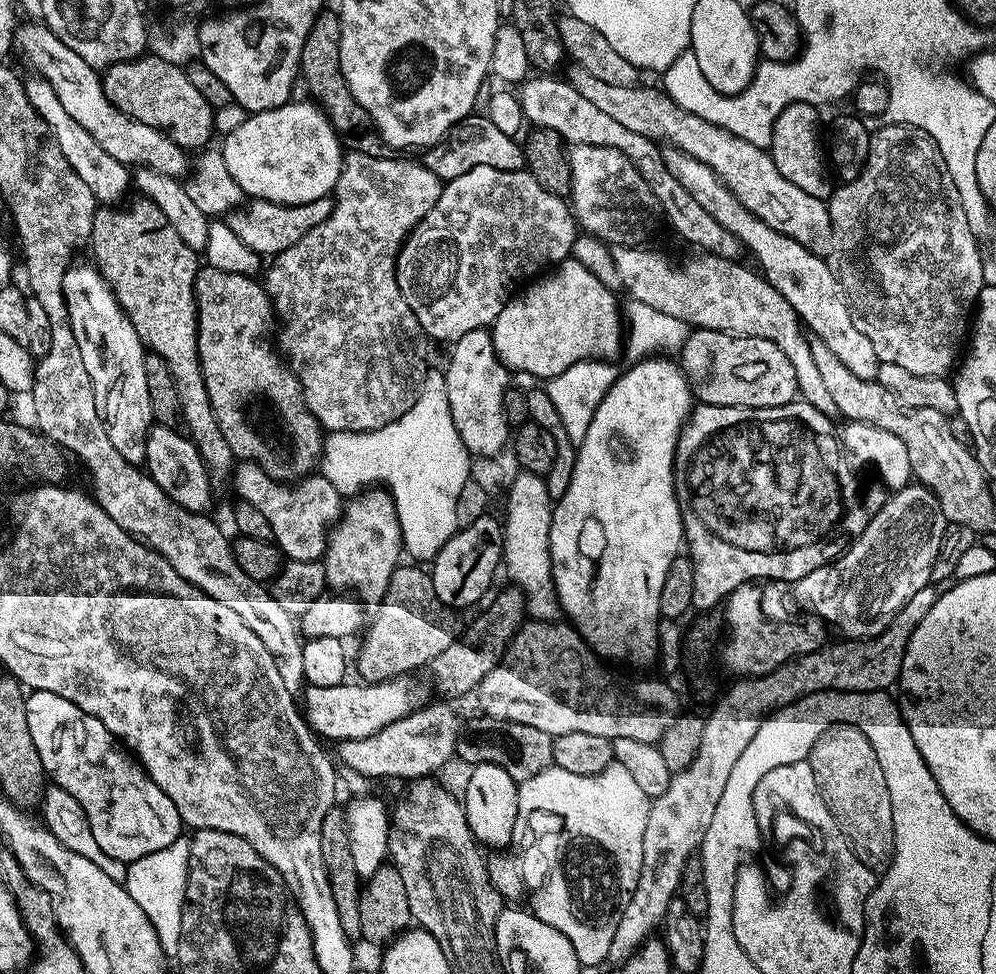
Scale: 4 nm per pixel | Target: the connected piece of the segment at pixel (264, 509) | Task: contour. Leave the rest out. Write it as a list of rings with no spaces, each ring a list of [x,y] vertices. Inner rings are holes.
[[[240,462],[234,468],[237,497],[260,510],[273,528],[272,540],[288,560],[320,560],[328,545],[330,529],[342,515],[342,497],[322,474],[295,486],[269,479],[259,467]]]

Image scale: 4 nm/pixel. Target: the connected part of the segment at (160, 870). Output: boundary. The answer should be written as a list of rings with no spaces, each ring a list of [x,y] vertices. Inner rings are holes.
[[[184,838],[170,842],[166,850],[154,850],[154,854],[146,854],[128,864],[126,887],[130,898],[134,898],[134,902],[142,906],[146,918],[150,918],[158,934],[158,942],[164,950],[165,957],[168,958],[175,957],[180,945],[187,877],[188,840]]]

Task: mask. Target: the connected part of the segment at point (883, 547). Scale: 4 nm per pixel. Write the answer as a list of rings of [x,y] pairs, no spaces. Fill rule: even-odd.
[[[913,482],[906,488],[897,488],[860,536],[832,563],[824,564],[818,570],[810,570],[810,574],[795,581],[790,588],[791,595],[805,613],[823,620],[825,625],[832,627],[833,624],[841,632],[841,637],[871,640],[890,626],[898,610],[902,610],[902,606],[906,606],[906,602],[910,602],[918,590],[929,587],[934,558],[938,558],[938,546],[942,546],[942,534],[948,525],[938,498],[923,484]]]

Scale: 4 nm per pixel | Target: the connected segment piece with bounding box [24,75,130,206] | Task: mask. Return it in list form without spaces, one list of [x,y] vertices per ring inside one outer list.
[[[33,75],[31,79],[24,80],[26,98],[30,98],[34,110],[52,131],[52,136],[58,142],[58,150],[62,150],[66,162],[70,162],[74,174],[78,174],[78,178],[82,178],[82,182],[90,186],[94,198],[101,205],[119,205],[129,195],[127,194],[128,184],[130,188],[129,165],[118,162],[118,158],[114,158],[111,154],[106,154],[106,150],[102,150],[102,146],[98,146],[98,142],[94,142],[94,138],[90,138],[90,134],[86,134],[86,130],[82,130],[82,126],[78,126],[78,122],[70,118],[70,114],[66,114],[61,100],[58,99],[58,94],[54,94],[54,86],[50,86],[38,75]]]

